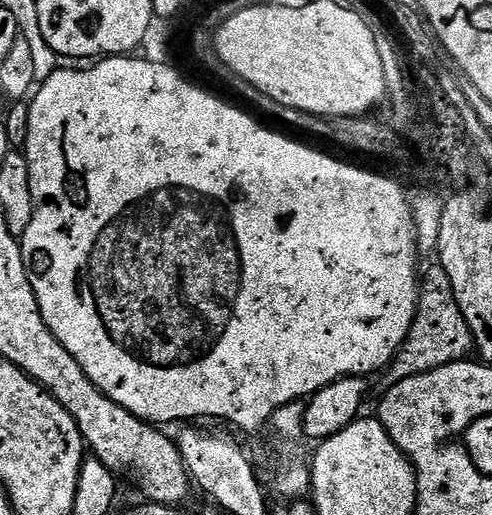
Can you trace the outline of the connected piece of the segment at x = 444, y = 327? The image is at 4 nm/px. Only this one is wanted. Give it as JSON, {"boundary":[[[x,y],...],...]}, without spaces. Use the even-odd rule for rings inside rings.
{"boundary":[[[433,263],[428,270],[424,270],[421,279],[418,308],[415,311],[413,325],[401,349],[380,376],[382,379],[378,390],[388,391],[393,385],[400,384],[409,377],[419,376],[421,373],[440,368],[441,365],[462,362],[470,356],[469,353],[472,354],[473,348],[474,339],[460,306],[457,305],[449,275],[442,266]]]}

